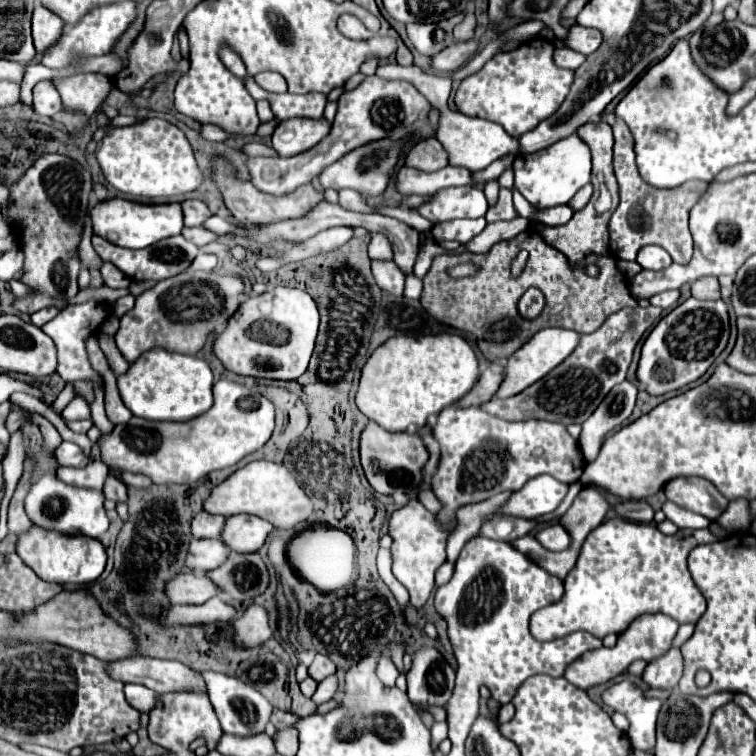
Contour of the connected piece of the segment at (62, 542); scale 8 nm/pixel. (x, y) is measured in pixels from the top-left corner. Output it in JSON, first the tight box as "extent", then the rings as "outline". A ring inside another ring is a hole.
{"extent":[15,524,107,584],"outline":[[[35,524],[27,532],[19,534],[15,552],[41,580],[57,584],[89,584],[101,576],[107,562],[105,548],[99,540],[89,536],[67,536]]]}

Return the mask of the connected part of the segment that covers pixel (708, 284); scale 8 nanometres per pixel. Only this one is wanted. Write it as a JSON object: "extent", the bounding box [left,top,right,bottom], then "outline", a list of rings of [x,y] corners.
{"extent":[691,276,721,300],"outline":[[[715,276],[697,278],[695,282],[691,282],[691,294],[699,300],[717,300],[717,298],[721,298],[717,278]]]}

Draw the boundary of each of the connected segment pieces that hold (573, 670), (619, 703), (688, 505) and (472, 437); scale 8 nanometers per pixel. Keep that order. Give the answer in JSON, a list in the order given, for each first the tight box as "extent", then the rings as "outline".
[{"extent":[565,614,679,690],"outline":[[[645,614],[645,616],[637,618],[635,622],[631,622],[631,626],[623,634],[619,634],[615,648],[603,646],[599,650],[585,652],[581,658],[577,658],[573,664],[569,664],[565,678],[581,690],[589,690],[593,686],[605,684],[621,672],[625,672],[633,660],[643,659],[645,662],[651,662],[655,658],[661,658],[671,648],[671,640],[677,634],[677,628],[679,628],[679,624],[665,614]]]},{"extent":[603,682,661,750],"outline":[[[621,682],[611,686],[603,694],[603,700],[613,710],[629,718],[631,722],[629,738],[637,750],[655,748],[655,722],[661,708],[661,700],[645,700],[643,692],[631,682]]]},{"extent":[665,478,727,520],"outline":[[[675,478],[665,486],[665,496],[677,506],[709,520],[717,520],[727,508],[727,498],[705,478]]]},{"extent":[431,406,585,516],"outline":[[[449,406],[437,416],[433,438],[441,446],[439,466],[431,478],[431,490],[445,504],[439,516],[453,516],[459,506],[487,500],[503,490],[521,490],[527,480],[545,472],[565,472],[573,484],[585,468],[577,440],[563,424],[547,420],[507,422],[481,408]]]}]

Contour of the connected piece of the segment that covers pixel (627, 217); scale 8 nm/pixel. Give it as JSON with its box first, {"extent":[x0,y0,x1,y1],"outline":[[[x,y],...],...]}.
{"extent":[609,120,707,264],"outline":[[[623,120],[613,124],[613,168],[619,186],[619,204],[611,215],[609,234],[611,234],[611,254],[619,260],[635,260],[639,248],[645,244],[663,246],[673,262],[689,264],[693,254],[693,238],[689,232],[689,210],[707,190],[707,182],[689,180],[675,188],[655,188],[639,176],[633,152],[633,136]]]}

